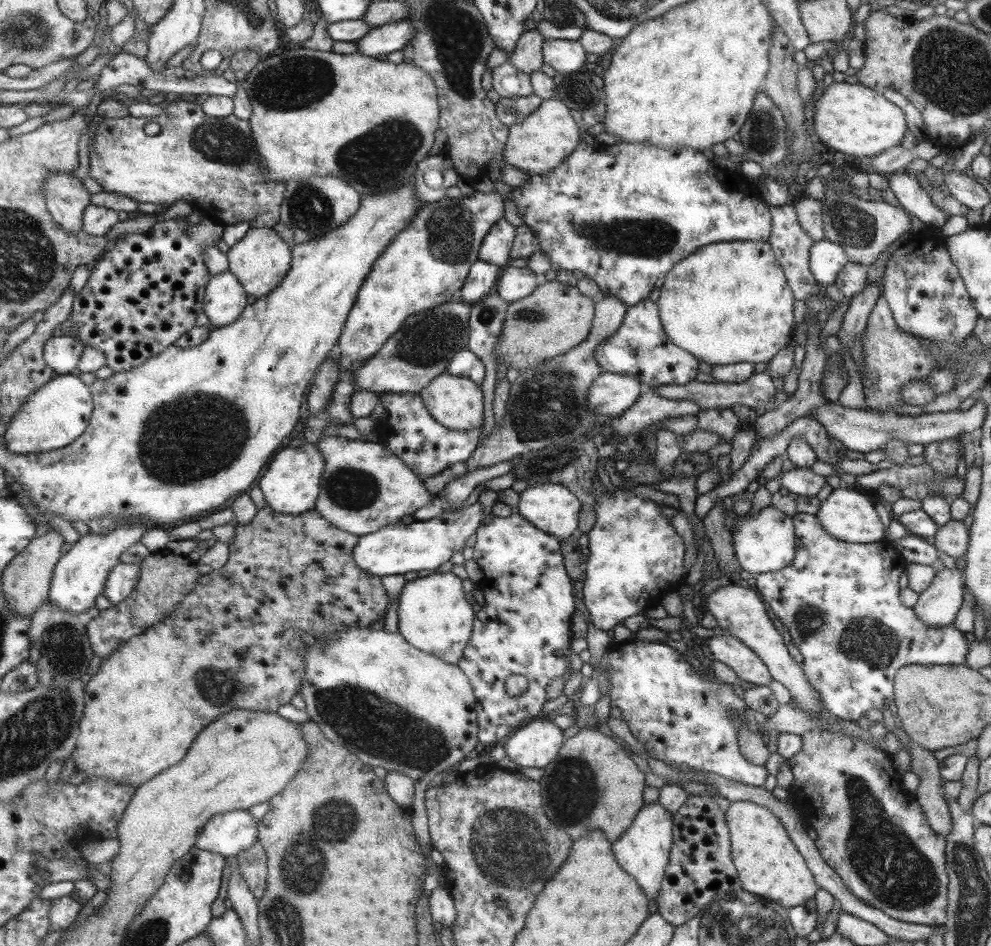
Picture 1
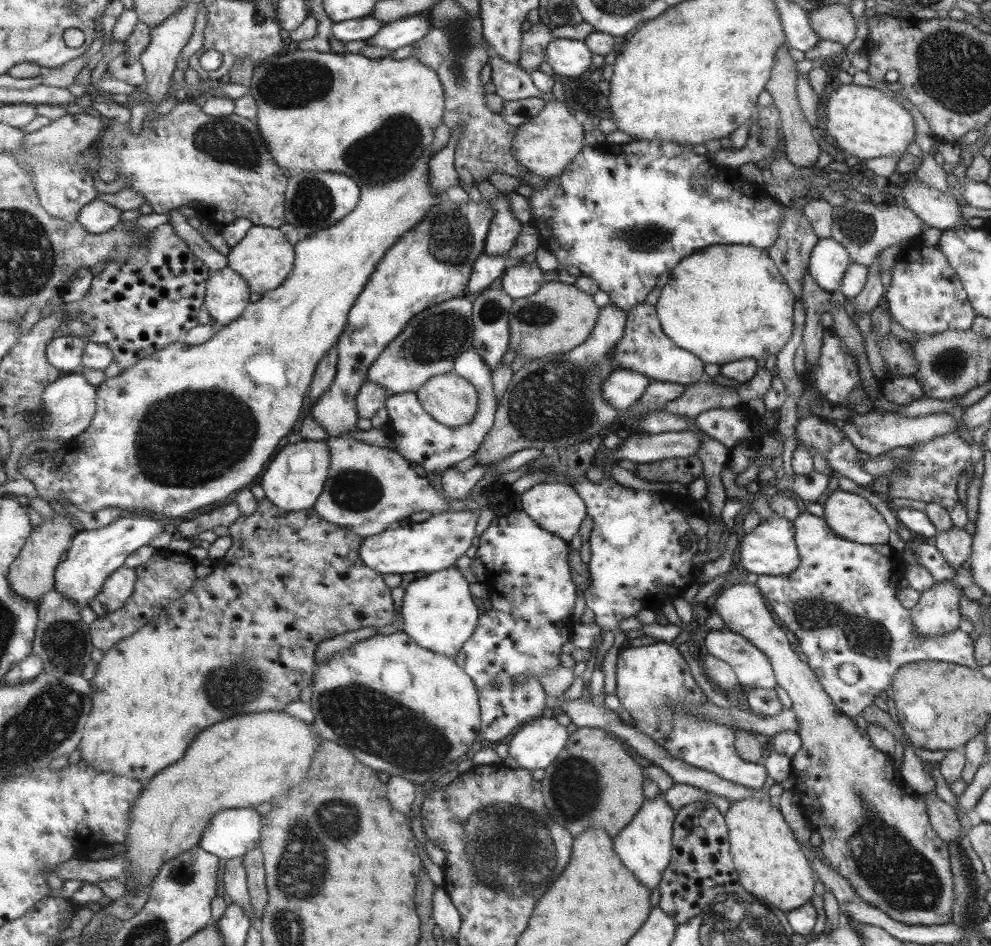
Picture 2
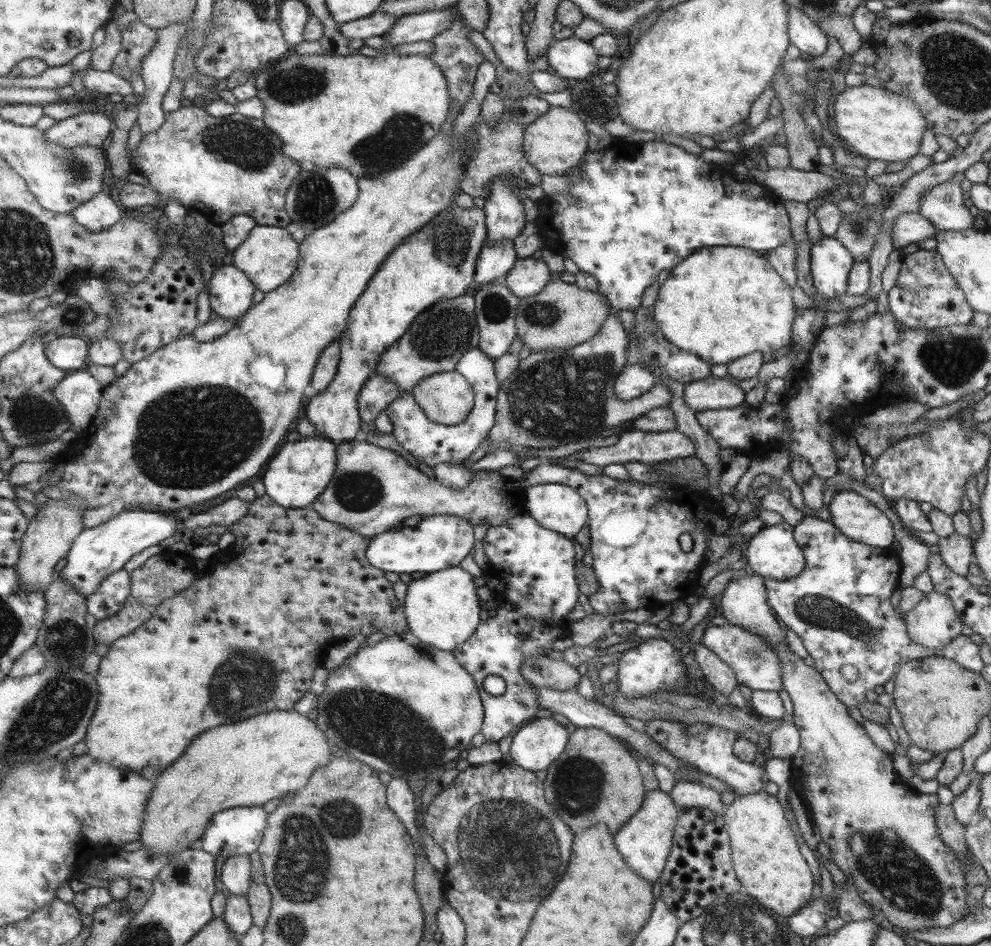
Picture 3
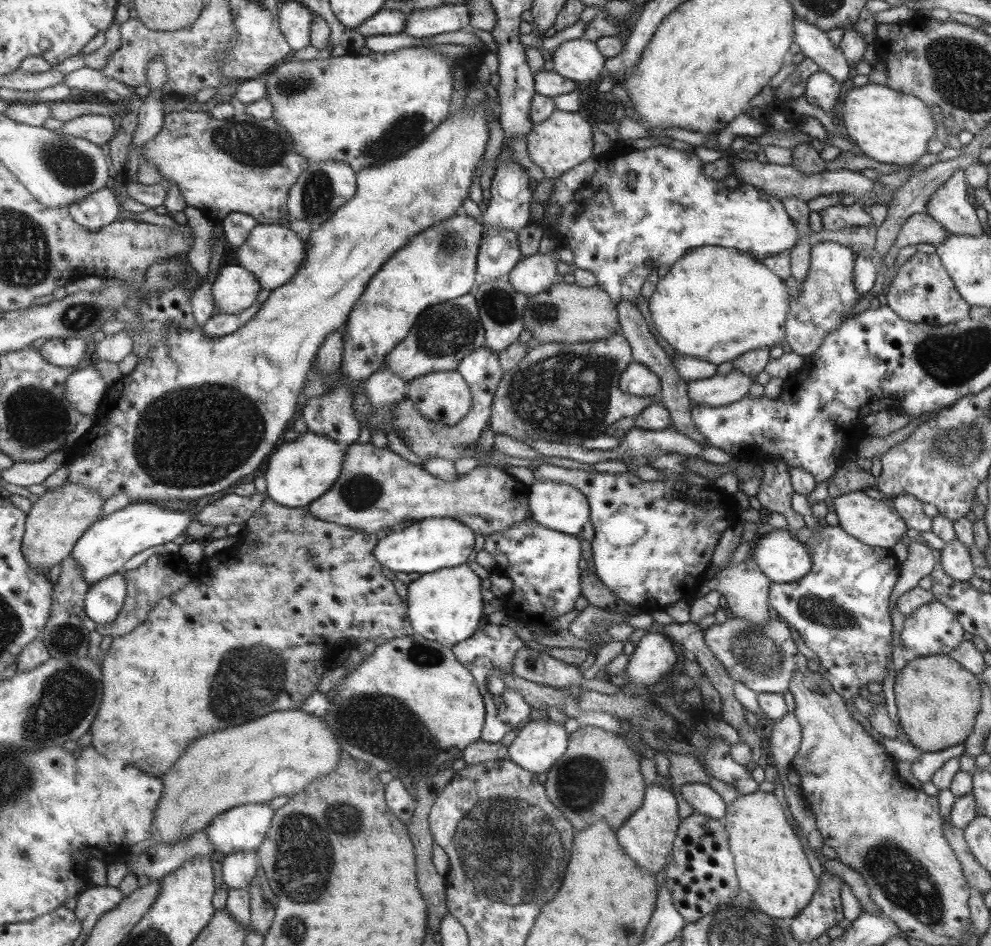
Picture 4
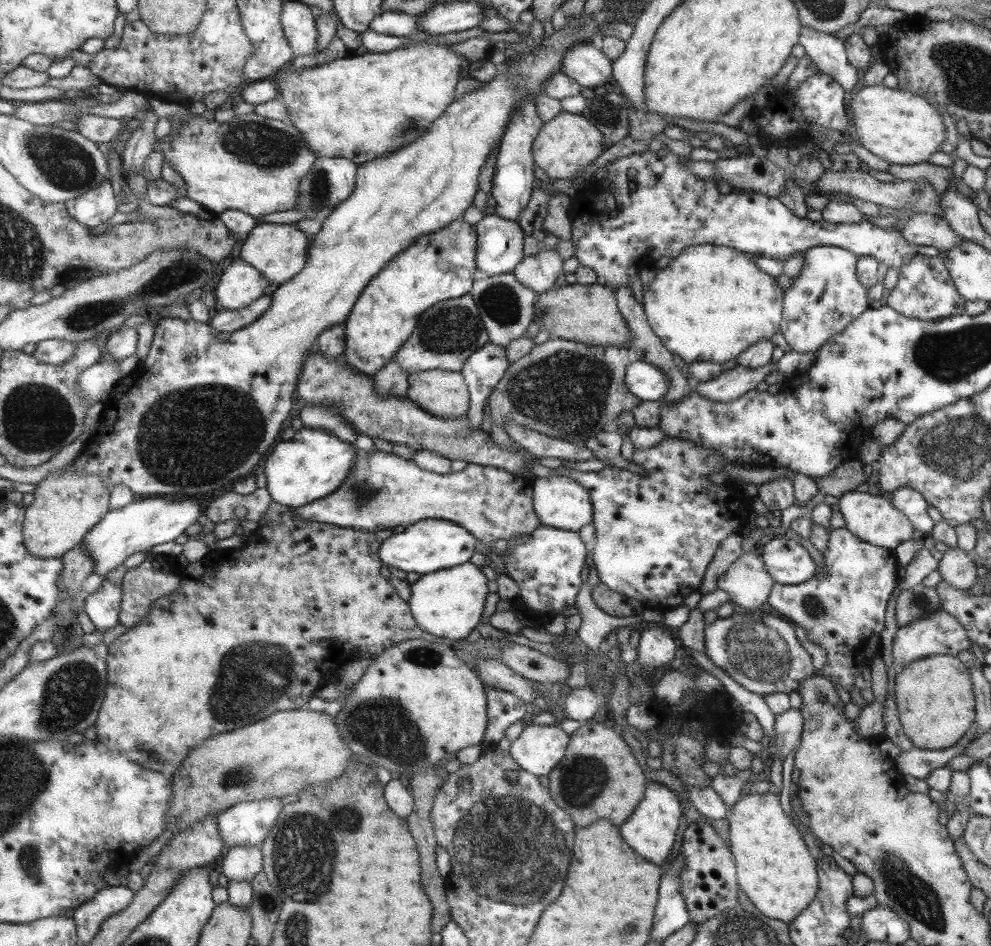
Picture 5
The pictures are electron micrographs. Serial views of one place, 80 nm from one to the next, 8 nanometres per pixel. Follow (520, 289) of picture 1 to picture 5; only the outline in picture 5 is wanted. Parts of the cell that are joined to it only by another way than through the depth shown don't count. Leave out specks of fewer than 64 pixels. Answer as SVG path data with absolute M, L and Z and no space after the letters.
M540 250L533 256L526 256L511 272L516 281L537 295L549 291L558 274L562 274L562 262L559 255L551 250Z

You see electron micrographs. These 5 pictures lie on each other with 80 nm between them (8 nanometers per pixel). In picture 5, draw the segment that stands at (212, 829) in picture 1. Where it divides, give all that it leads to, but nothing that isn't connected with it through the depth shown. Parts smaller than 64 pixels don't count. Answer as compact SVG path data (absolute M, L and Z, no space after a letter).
M269 798L267 800L257 800L242 802L226 811L218 814L219 834L228 849L235 846L257 846L261 847L268 834L277 824L278 816L281 814L285 804L280 798Z

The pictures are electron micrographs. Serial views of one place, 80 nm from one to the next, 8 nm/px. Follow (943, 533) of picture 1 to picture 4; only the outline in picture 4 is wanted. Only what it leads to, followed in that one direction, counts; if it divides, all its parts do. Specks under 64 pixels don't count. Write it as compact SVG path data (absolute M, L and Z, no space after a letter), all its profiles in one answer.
M956 538L944 542L938 562L942 565L943 574L947 574L953 581L969 582L974 577L969 548Z

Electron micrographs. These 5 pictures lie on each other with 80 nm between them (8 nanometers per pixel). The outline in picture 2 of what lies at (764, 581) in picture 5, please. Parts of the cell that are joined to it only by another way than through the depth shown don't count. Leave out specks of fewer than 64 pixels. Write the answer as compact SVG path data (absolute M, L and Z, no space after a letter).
M741 580L724 587L716 596L713 611L719 615L724 629L742 634L769 657L778 687L786 692L792 703L790 709L798 720L796 733L800 736L801 748L789 758L790 774L794 777L791 791L807 825L821 837L818 848L824 862L853 887L863 902L878 908L897 922L906 925L949 923L954 902L954 881L948 844L933 834L933 827L929 826L930 820L925 814L909 816L907 799L901 796L901 778L897 778L893 770L892 758L872 745L866 731L857 727L854 719L838 711L809 665L791 652L787 638L773 622L758 586Z

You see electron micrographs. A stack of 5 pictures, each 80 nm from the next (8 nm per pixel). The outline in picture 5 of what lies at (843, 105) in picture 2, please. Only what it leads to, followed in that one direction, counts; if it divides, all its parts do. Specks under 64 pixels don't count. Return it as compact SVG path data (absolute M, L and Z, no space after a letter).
M859 86L850 94L847 104L851 111L851 130L857 136L858 143L871 154L889 164L917 164L929 160L943 137L941 118L923 98L913 93L893 88L877 86Z

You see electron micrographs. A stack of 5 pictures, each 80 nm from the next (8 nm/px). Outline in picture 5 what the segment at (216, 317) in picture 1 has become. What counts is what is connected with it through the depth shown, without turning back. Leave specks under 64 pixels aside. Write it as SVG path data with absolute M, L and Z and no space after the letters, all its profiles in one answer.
M239 259L222 269L214 288L216 302L227 310L241 310L259 300L270 280L252 264Z

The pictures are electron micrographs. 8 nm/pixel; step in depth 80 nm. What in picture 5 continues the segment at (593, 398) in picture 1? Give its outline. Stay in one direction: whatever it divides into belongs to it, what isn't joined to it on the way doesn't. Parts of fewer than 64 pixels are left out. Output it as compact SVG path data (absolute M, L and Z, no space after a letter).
M633 359L626 368L625 385L640 401L659 401L668 382L655 366Z

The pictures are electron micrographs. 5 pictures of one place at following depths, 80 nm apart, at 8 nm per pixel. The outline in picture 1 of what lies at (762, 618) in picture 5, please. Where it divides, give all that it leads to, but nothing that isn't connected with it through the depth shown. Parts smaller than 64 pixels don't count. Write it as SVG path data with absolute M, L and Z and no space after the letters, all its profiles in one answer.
M728 633L708 638L708 648L714 660L725 663L739 680L754 686L767 686L772 679L762 660L741 640Z

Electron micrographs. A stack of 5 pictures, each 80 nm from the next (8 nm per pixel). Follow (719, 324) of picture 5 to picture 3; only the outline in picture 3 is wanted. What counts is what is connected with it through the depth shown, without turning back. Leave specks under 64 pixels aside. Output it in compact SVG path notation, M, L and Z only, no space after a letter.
M703 247L686 256L670 273L659 285L651 309L662 335L675 348L694 354L707 364L726 365L751 352L763 354L790 344L796 315L791 290L765 256L743 247Z

